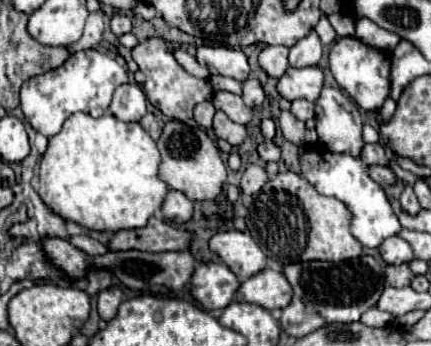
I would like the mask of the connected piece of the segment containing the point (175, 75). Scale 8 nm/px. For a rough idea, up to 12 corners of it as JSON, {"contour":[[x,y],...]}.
{"contour":[[161,37],[131,51],[143,91],[165,117],[193,119],[213,99],[209,79],[189,75]]}

